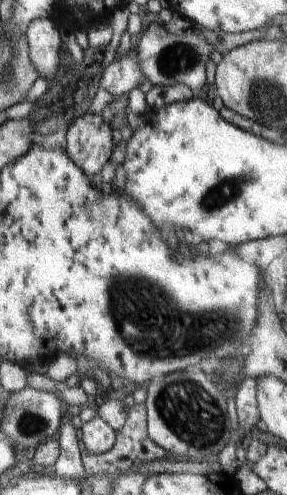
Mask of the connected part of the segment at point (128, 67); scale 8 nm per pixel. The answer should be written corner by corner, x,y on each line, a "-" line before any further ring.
129,52
128,55
122,57
117,56
115,60
107,66
102,73
100,86
114,94
122,96
139,88
145,80
140,62
136,52

